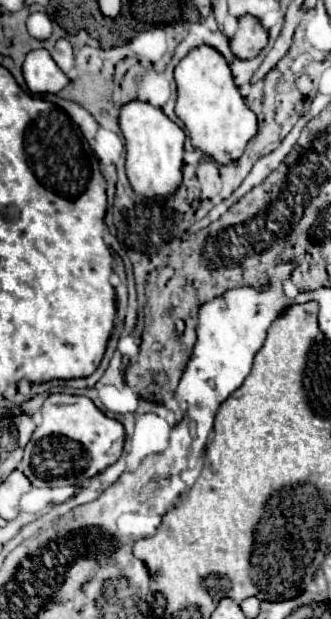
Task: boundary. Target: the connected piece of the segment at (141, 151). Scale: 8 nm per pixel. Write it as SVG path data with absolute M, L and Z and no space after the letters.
M130 100L122 106L118 118L126 140L126 174L132 188L142 196L172 196L182 182L184 132L160 108L142 100Z

